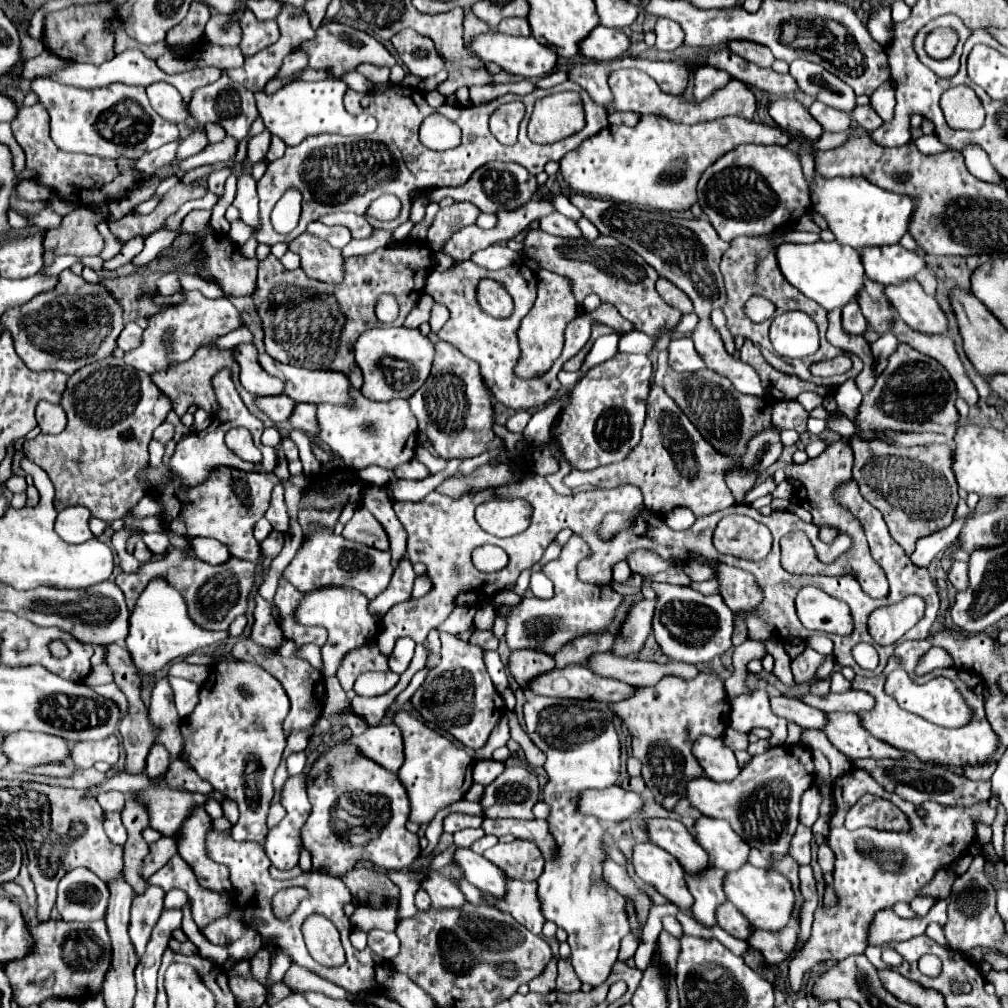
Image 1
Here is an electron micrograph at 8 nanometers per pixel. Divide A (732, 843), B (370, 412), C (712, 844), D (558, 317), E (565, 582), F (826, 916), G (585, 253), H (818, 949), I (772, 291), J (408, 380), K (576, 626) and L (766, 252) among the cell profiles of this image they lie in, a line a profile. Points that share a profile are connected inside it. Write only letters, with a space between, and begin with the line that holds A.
A C
B
D
E K
F H
G
I L
J

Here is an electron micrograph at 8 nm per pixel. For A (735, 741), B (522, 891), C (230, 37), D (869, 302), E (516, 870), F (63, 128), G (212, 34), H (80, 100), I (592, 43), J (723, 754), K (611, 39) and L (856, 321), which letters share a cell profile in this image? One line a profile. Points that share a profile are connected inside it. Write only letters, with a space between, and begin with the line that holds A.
A
B
C G
D
E
F H
I K
J
L

